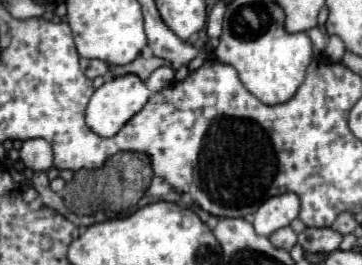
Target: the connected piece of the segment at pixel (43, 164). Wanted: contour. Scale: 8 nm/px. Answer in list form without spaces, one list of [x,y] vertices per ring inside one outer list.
[[[43,138],[25,140],[19,154],[21,154],[23,164],[27,168],[31,168],[33,172],[47,172],[53,166],[51,144],[47,140],[43,140]]]

